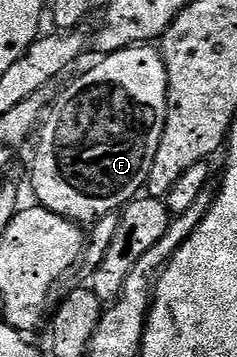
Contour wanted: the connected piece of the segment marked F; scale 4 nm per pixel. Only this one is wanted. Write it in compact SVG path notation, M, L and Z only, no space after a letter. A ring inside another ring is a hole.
M155 45L127 46L124 50L103 55L99 61L81 78L74 79L61 92L57 102L55 99L51 103L50 113L43 119L39 131L41 158L32 162L35 201L77 224L92 224L104 214L119 211L147 187L168 111L168 73L164 58Z

